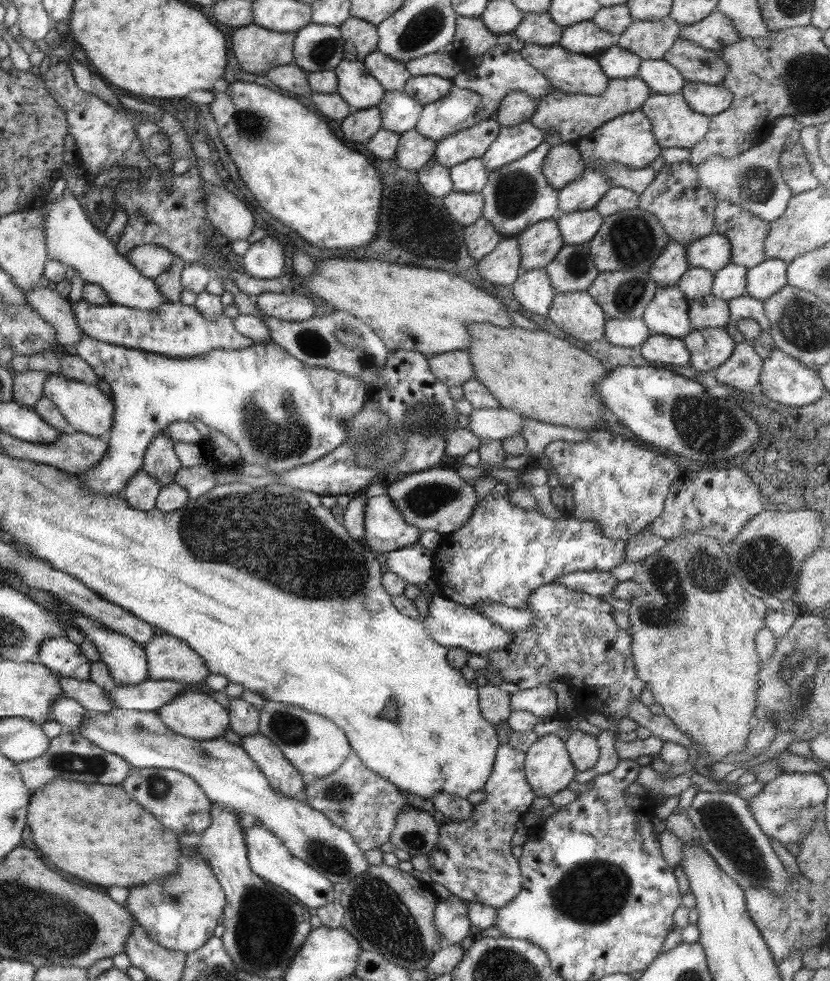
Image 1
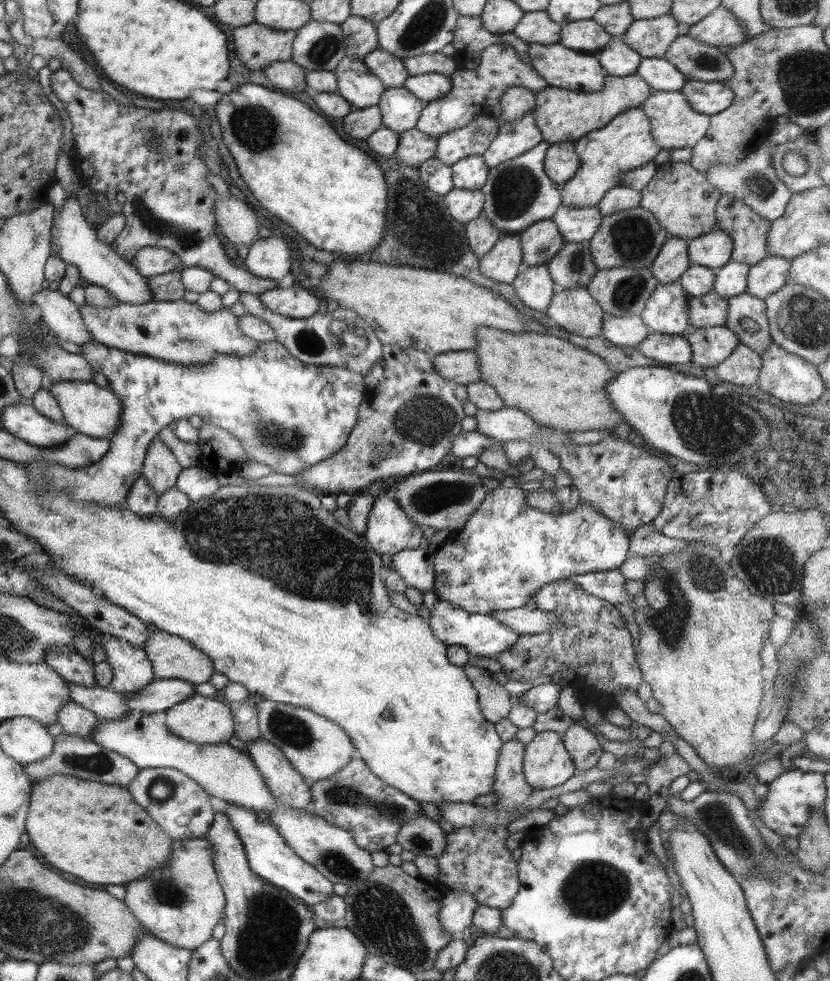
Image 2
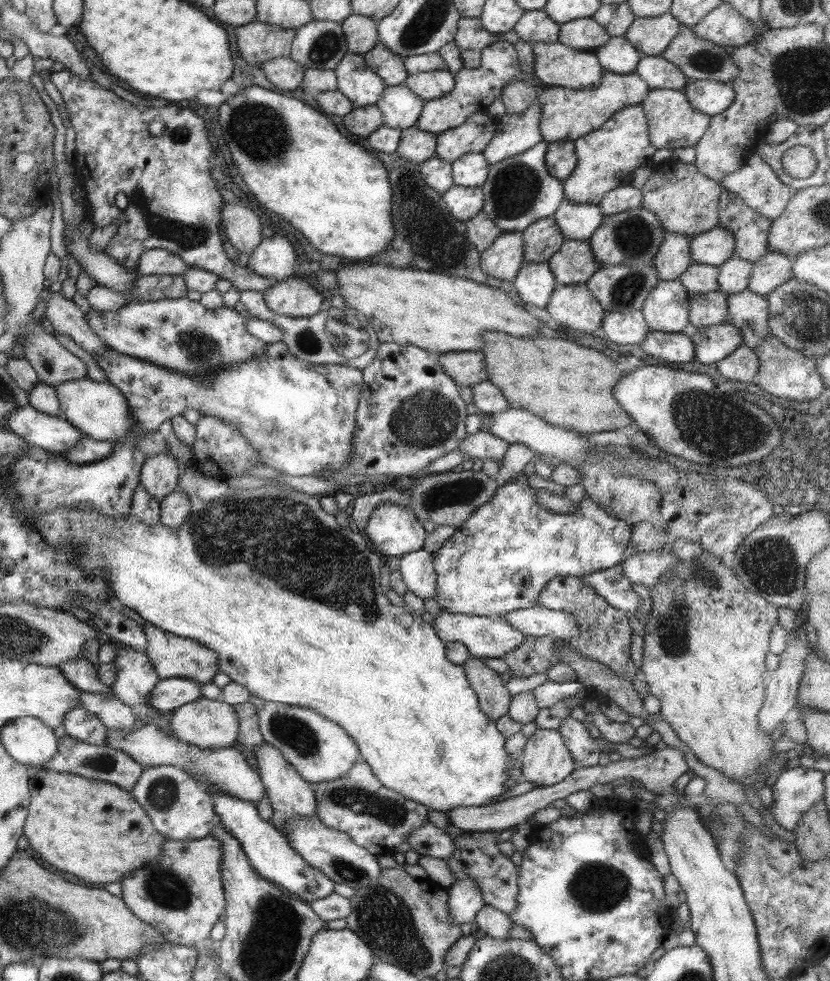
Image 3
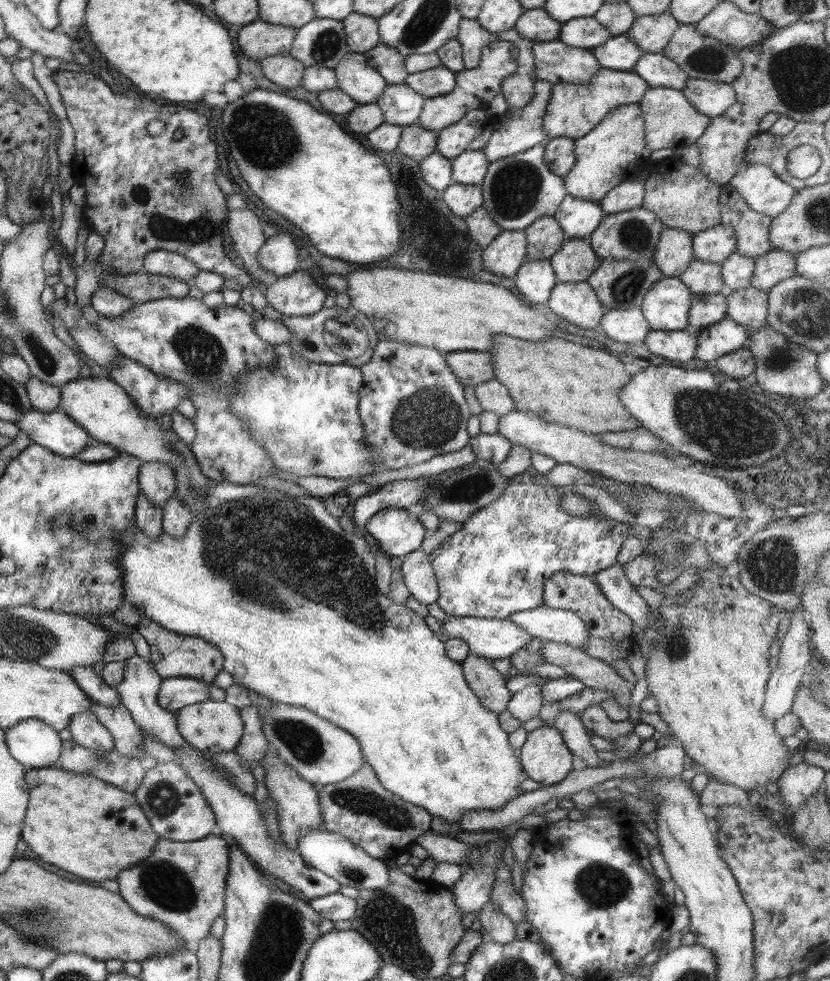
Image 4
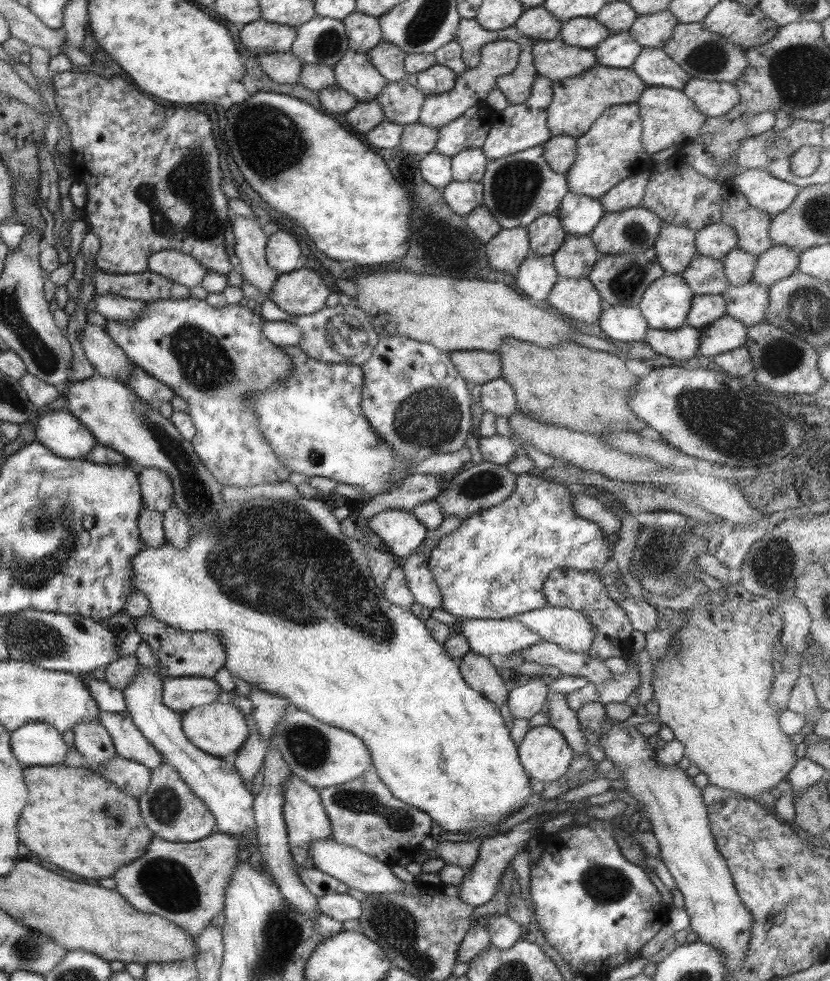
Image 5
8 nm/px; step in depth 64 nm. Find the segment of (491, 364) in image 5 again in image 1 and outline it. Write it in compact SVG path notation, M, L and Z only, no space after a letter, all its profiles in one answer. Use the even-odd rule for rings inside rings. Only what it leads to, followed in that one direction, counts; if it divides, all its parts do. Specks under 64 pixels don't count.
M466 350L434 353L427 357L427 362L431 375L448 387L462 386L469 378L475 378Z

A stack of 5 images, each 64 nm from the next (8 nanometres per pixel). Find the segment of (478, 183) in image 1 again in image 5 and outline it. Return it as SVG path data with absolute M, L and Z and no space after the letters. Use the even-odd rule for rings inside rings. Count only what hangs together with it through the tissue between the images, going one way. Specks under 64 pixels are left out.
M481 148L462 150L450 160L452 180L457 182L480 182L489 162Z

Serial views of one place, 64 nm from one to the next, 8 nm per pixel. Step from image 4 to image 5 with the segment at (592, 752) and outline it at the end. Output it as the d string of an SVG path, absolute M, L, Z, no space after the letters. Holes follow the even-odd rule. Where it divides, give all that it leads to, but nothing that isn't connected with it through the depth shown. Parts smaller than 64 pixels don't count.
M548 692L546 702L543 704L543 708L545 707L548 708L548 725L561 733L575 755L587 754L585 737L579 730L576 713L566 705L564 697L554 692Z

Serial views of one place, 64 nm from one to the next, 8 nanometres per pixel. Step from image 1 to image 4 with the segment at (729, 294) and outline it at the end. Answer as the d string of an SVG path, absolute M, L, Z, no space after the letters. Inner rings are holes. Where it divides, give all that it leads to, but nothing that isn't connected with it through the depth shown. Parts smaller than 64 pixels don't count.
M733 252L720 264L720 267L725 292L750 286L754 267L753 258L747 258Z

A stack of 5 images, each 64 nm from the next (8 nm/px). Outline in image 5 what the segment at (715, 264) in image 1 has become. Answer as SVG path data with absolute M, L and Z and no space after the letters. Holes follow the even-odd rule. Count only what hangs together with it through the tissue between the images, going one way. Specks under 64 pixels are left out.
M721 222L697 230L694 236L697 254L719 261L724 259L727 252L736 248L736 244L736 232Z

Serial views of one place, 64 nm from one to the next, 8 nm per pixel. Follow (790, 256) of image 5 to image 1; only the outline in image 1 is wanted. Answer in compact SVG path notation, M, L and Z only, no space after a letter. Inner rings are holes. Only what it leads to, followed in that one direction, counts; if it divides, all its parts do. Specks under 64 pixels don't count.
M765 259L746 269L746 291L755 300L767 300L786 285L786 266L782 260Z

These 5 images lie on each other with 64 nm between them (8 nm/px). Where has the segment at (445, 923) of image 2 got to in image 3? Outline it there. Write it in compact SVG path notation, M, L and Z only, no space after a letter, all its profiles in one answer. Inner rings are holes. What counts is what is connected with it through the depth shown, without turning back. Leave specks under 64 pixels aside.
M461 879L446 890L447 915L451 925L472 924L475 914L483 908L483 899L477 885L471 879Z

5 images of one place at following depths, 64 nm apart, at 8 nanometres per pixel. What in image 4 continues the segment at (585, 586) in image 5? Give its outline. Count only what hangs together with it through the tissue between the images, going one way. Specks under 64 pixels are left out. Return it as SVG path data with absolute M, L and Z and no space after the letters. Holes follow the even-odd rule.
M555 572L543 583L542 602L545 606L571 611L586 626L587 640L582 651L591 658L611 664L613 660L626 660L633 646L630 633L630 618L611 606L599 587L593 582L592 575L577 575L569 572Z

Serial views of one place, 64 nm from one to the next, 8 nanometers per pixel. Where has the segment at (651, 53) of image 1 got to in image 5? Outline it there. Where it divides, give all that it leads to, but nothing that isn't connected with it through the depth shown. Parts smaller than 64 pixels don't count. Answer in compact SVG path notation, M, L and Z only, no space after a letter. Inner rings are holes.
M665 10L649 15L637 15L627 31L642 48L660 49L677 24L677 20Z

